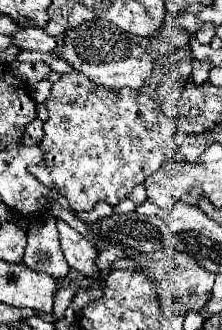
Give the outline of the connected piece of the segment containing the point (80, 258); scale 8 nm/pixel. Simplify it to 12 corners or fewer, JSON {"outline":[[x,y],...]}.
{"outline":[[58,219],[70,269],[98,277],[96,247]]}

